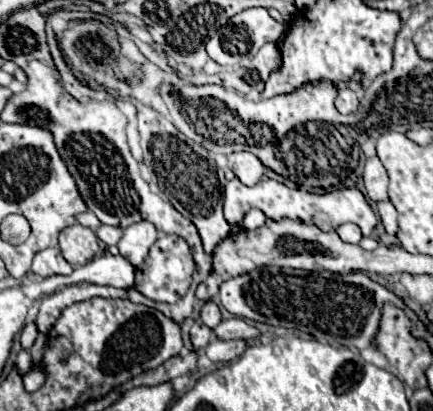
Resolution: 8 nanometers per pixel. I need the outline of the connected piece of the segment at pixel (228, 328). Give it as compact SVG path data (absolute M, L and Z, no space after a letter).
M233 317L229 321L221 321L213 333L219 337L219 339L245 339L245 341L251 341L251 339L259 339L261 337L261 331L249 323L245 323L243 319L239 317Z

